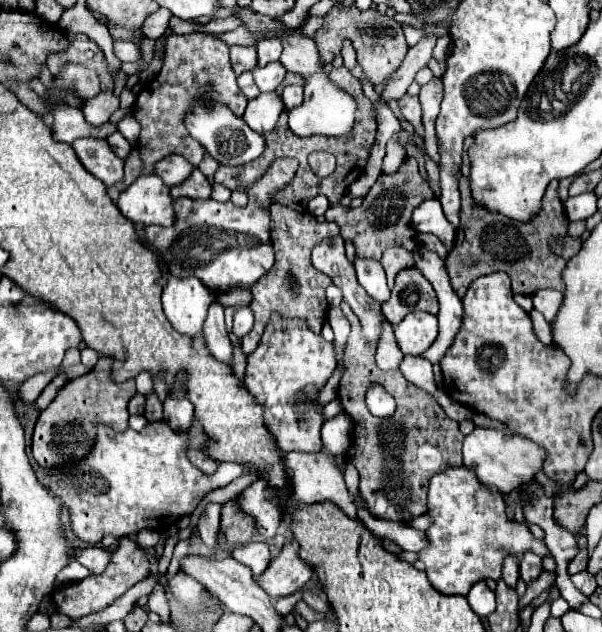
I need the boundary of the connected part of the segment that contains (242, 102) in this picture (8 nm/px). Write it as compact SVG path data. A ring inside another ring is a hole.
M192 32L184 36L170 34L166 40L166 60L160 74L152 80L152 84L148 82L136 98L134 116L142 126L138 138L138 148L144 162L142 174L152 174L154 164L168 154L180 154L194 166L198 166L198 162L206 156L204 148L188 134L184 126L184 114L198 98L226 102L226 106L236 116L244 114L248 102L236 84L236 74L230 66L226 42L202 32Z

